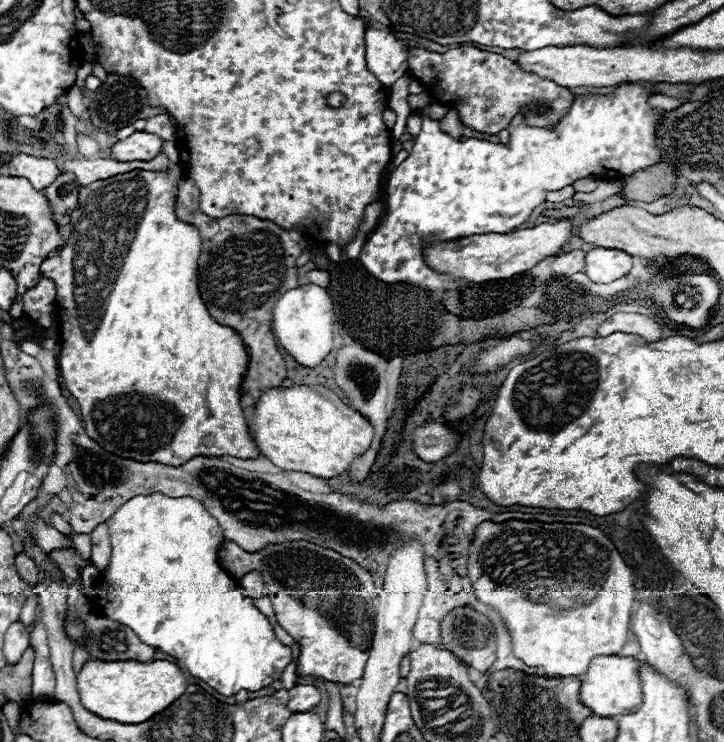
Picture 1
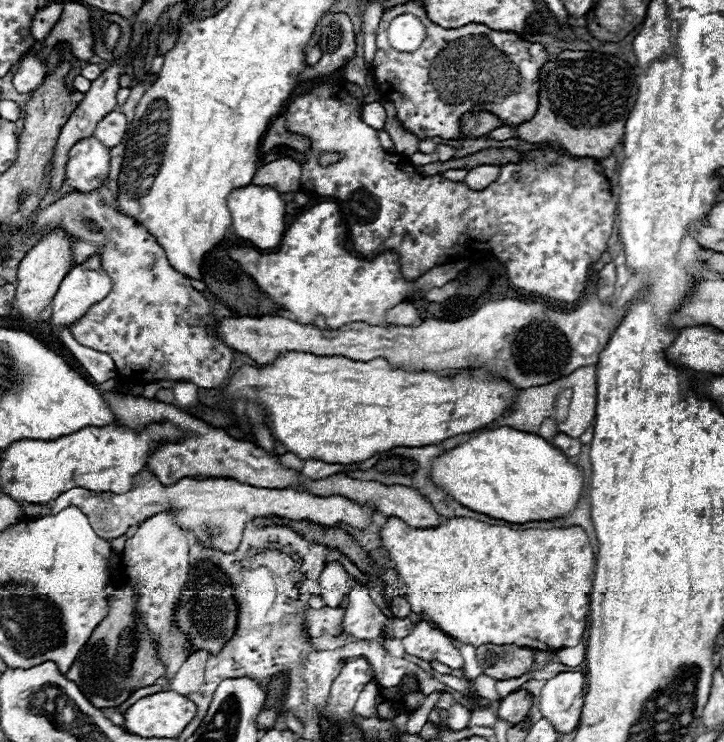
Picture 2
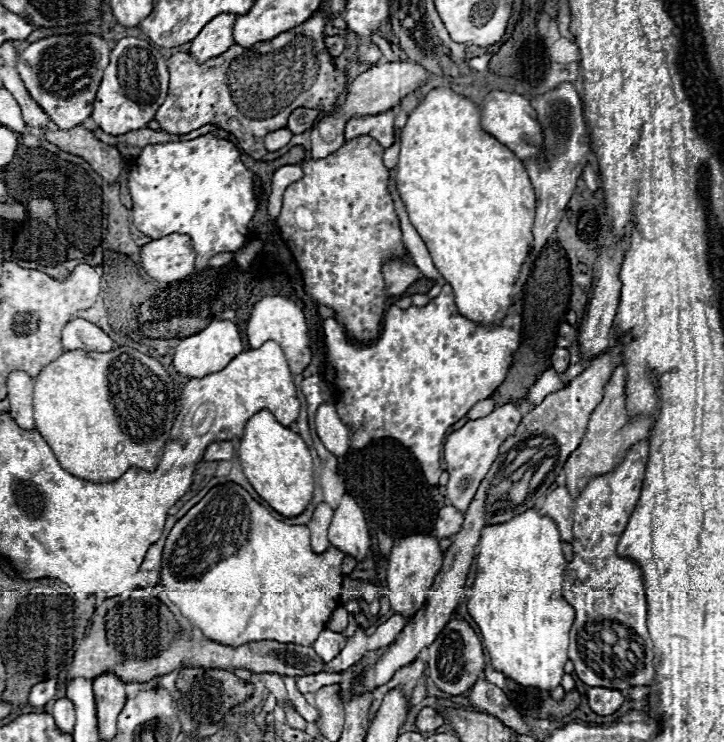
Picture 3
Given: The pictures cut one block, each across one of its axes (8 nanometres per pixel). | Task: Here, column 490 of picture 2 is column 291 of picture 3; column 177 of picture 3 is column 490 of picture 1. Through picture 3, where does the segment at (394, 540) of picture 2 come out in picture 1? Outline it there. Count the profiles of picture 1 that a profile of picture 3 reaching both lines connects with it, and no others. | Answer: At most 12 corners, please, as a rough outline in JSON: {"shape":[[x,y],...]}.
{"shape":[[484,522],[474,594],[514,654],[582,676],[628,642],[632,570],[586,524]]}

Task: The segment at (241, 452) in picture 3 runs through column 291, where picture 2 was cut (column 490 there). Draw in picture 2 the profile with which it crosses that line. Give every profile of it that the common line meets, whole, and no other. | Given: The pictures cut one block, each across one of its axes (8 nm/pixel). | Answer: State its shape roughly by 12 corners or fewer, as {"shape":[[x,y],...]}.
{"shape":[[506,426],[434,458],[466,508],[516,524],[570,514],[582,472]]}

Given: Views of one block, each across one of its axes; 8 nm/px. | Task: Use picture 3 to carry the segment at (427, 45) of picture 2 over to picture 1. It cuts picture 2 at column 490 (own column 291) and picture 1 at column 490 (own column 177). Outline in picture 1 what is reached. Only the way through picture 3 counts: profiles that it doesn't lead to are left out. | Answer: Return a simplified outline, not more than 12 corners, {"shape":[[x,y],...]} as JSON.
{"shape":[[410,48],[408,72],[464,124],[498,134],[524,106],[556,124],[574,94],[504,56]]}

